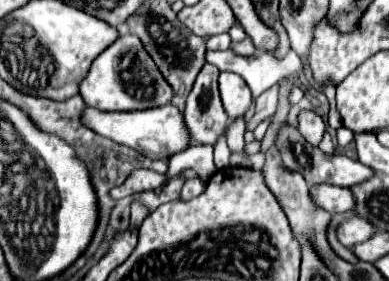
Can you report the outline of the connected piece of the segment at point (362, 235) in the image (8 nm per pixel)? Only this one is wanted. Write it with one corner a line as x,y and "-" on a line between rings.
350,217
350,219
344,219
338,229
336,229
336,235
338,235
338,241
346,247
352,247
356,243
362,243
366,241
368,237
372,237
372,225
366,221
366,219
360,219
360,217

